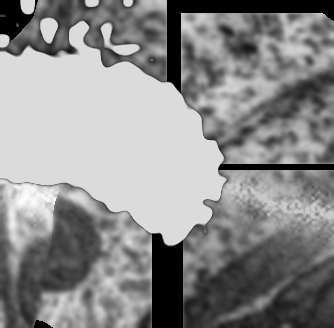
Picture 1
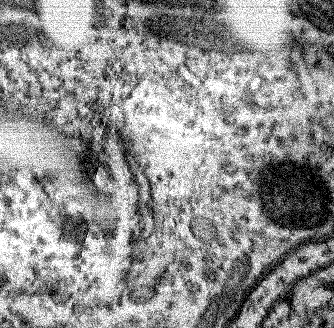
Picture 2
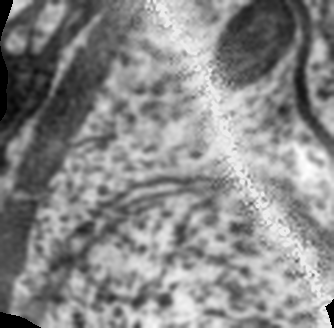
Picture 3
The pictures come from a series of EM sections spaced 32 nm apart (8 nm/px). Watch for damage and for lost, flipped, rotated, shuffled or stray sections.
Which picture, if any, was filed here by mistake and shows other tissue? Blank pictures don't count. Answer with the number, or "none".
none

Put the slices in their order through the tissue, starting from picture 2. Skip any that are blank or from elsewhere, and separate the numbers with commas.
2, 1, 3

